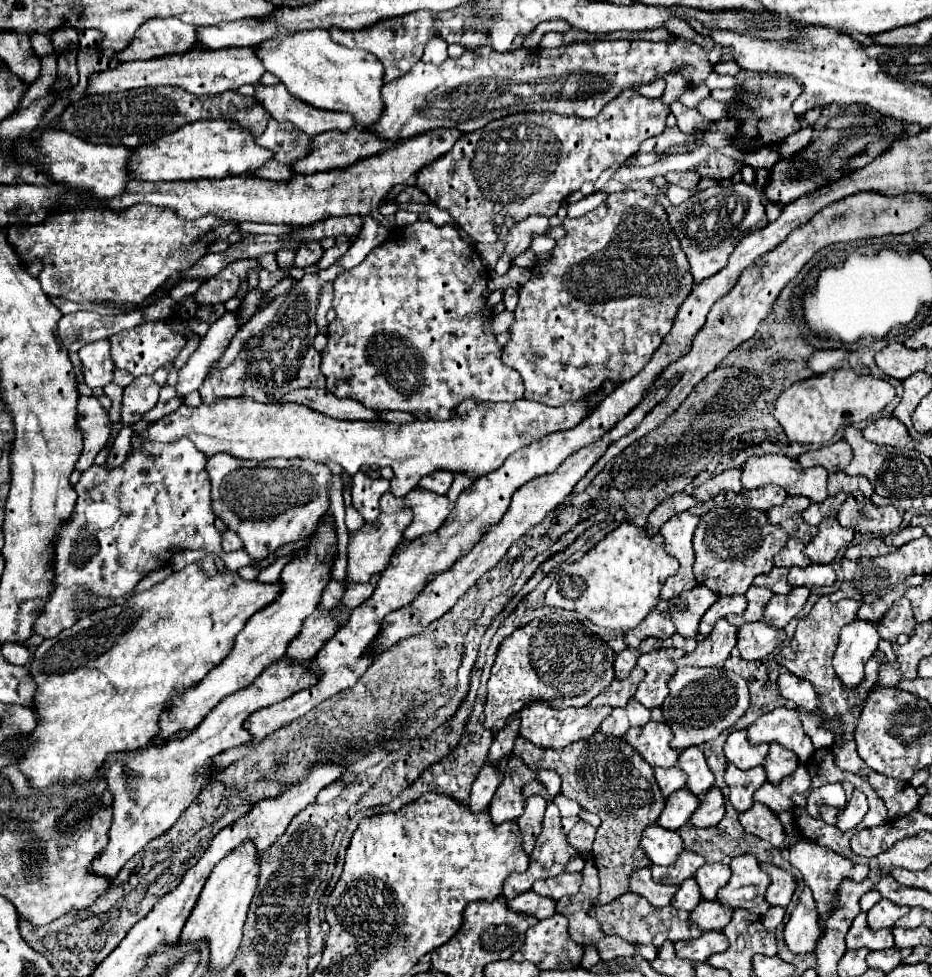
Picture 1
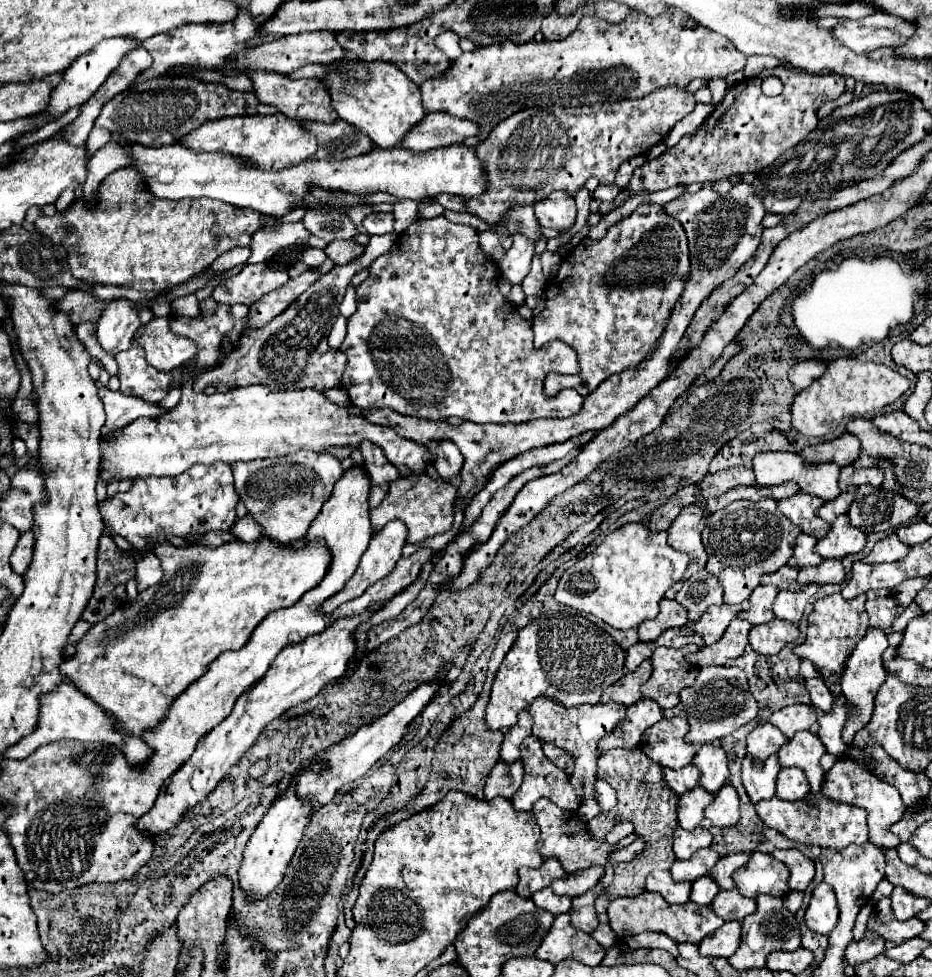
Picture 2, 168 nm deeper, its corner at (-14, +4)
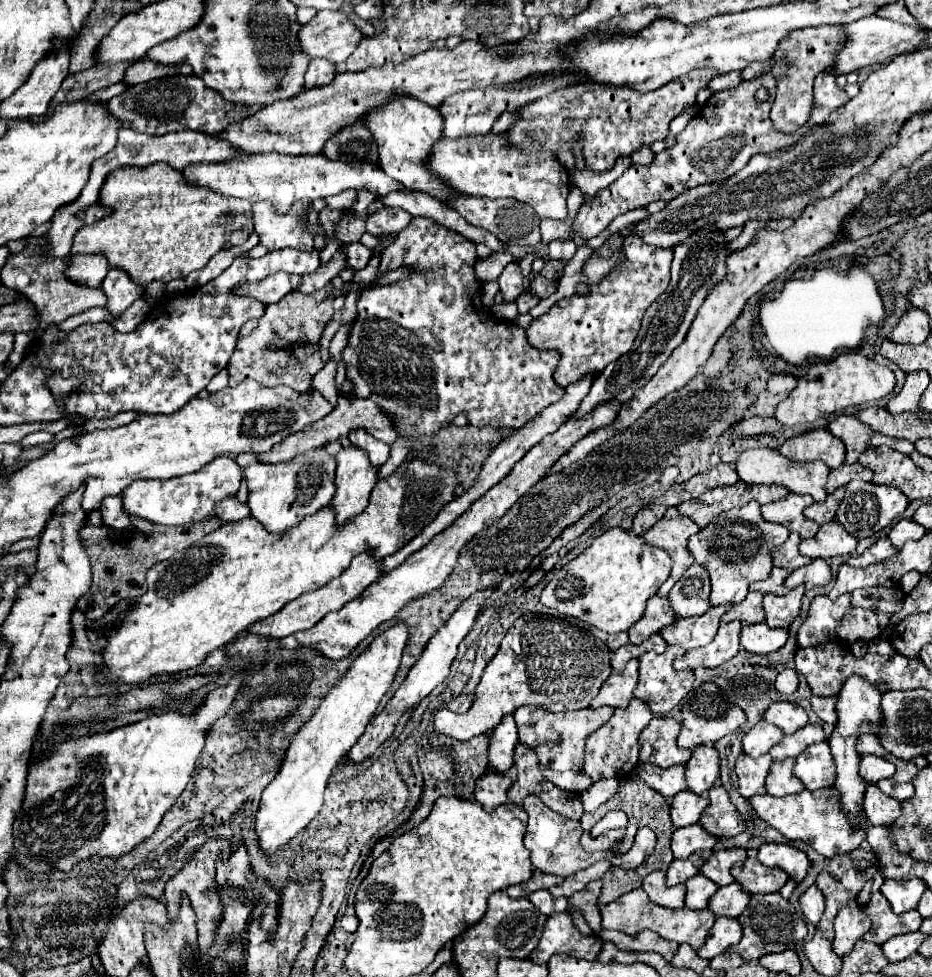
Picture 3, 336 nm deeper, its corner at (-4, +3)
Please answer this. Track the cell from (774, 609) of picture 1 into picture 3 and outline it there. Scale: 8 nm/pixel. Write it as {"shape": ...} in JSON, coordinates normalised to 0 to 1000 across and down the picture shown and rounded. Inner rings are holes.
{"shape":[[[855,600],[842,610],[832,610],[832,608],[821,608],[819,620],[823,628],[823,639],[827,643],[847,643],[849,637],[857,631],[859,626],[859,612],[862,612],[864,602]]]}

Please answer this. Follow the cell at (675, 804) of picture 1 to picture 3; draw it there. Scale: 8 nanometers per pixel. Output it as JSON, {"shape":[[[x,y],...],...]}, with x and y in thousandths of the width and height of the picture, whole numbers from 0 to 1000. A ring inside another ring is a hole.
{"shape":[[[739,809],[729,811],[726,815],[722,815],[722,821],[720,821],[722,845],[733,847],[733,845],[750,841],[750,835],[759,825],[761,825],[761,817],[748,815],[748,813],[739,811]]]}

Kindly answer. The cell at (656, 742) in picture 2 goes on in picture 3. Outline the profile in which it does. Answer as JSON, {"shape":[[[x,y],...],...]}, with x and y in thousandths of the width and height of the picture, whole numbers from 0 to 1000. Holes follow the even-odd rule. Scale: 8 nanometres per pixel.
{"shape":[[[709,733],[701,735],[696,743],[688,749],[688,778],[701,778],[707,786],[720,786],[726,782],[737,782],[741,776],[741,768],[733,768],[726,764],[726,751],[731,741],[724,735]]]}

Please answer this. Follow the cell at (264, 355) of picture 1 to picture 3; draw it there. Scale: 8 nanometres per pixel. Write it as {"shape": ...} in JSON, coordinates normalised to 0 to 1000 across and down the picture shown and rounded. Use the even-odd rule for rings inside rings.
{"shape":[[[347,295],[344,299],[338,299],[334,303],[312,299],[297,311],[289,311],[280,328],[267,328],[267,332],[263,332],[263,336],[259,336],[256,340],[254,356],[244,375],[246,393],[254,395],[263,387],[269,387],[289,397],[304,393],[319,401],[329,401],[334,387],[347,377],[340,350],[349,332],[357,323],[357,315],[340,315],[340,311],[351,307],[349,299],[353,299],[353,295]]]}

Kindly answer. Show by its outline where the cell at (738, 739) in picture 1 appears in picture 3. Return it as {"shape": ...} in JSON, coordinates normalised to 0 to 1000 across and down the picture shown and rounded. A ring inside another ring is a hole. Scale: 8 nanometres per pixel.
{"shape":[[[817,737],[814,741],[810,741],[797,753],[797,770],[804,772],[804,774],[808,774],[808,776],[814,776],[814,774],[823,772],[838,757],[840,757],[838,745],[825,741],[823,737]]]}

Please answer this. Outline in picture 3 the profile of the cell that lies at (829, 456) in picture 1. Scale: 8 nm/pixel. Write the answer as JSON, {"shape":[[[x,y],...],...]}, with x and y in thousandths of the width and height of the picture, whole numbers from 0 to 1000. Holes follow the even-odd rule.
{"shape":[[[874,438],[842,450],[836,463],[853,473],[883,471],[889,479],[900,479],[907,473],[907,454],[885,438]]]}

